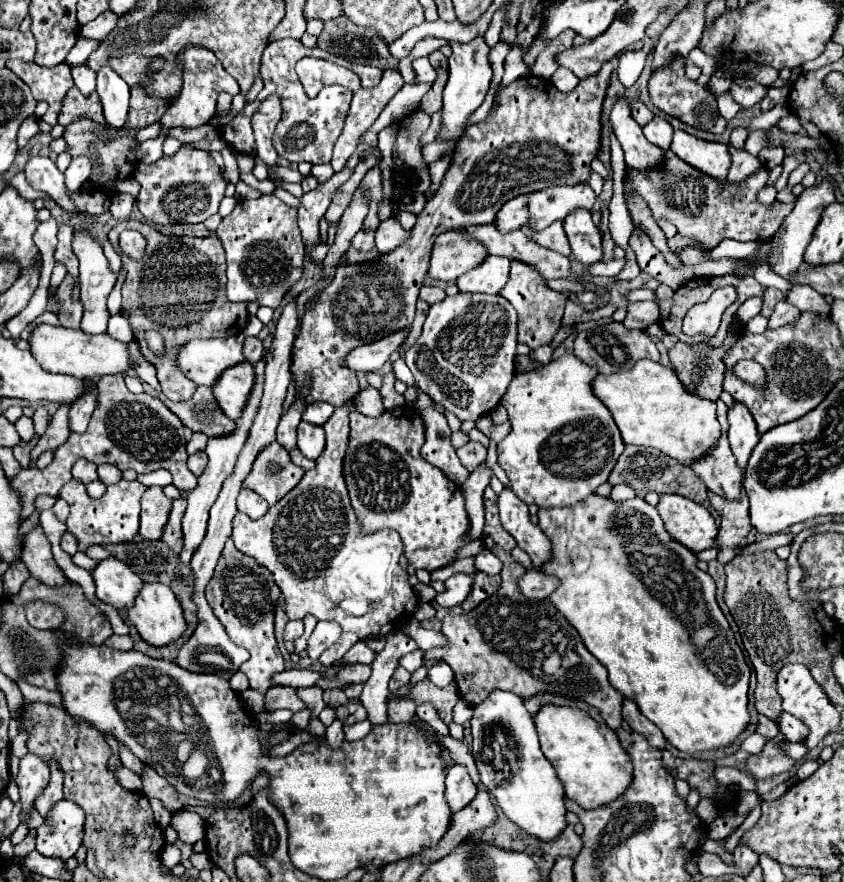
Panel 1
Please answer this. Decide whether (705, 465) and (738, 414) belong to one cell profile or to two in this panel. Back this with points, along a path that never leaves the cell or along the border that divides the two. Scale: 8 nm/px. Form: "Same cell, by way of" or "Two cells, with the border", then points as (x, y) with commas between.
Two cells, with the border (729, 408), (728, 422), (730, 423), (730, 428), (728, 430), (728, 440), (732, 454), (735, 456), (736, 464), (744, 472)

